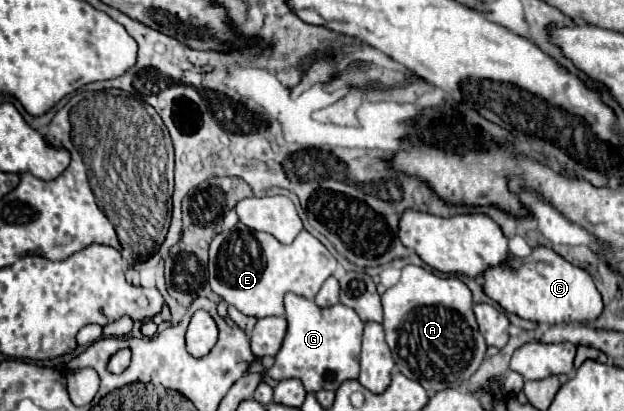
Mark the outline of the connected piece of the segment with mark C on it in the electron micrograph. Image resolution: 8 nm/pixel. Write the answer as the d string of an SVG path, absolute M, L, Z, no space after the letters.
M535 247L527 259L507 259L503 265L483 271L483 293L497 301L507 313L537 323L583 323L603 311L601 295L587 271L571 265L553 249Z

